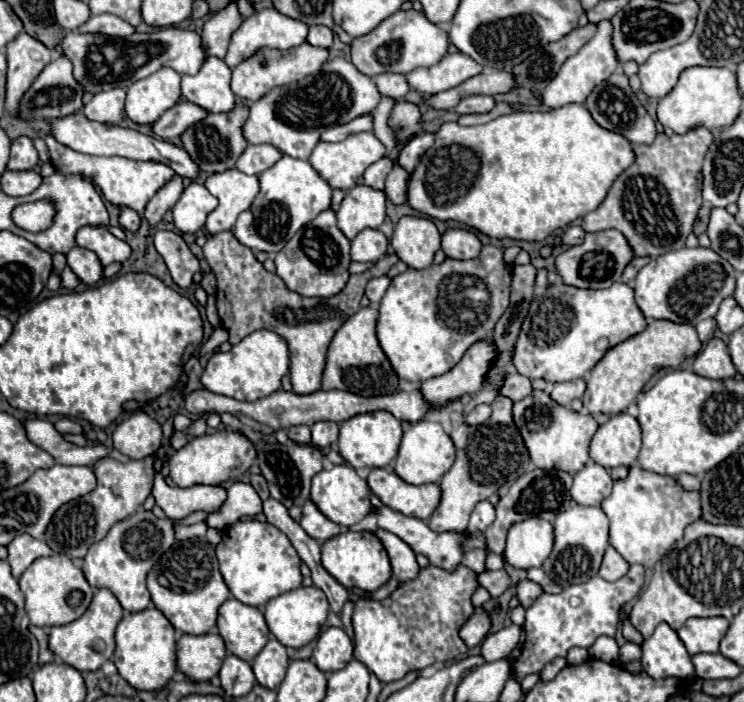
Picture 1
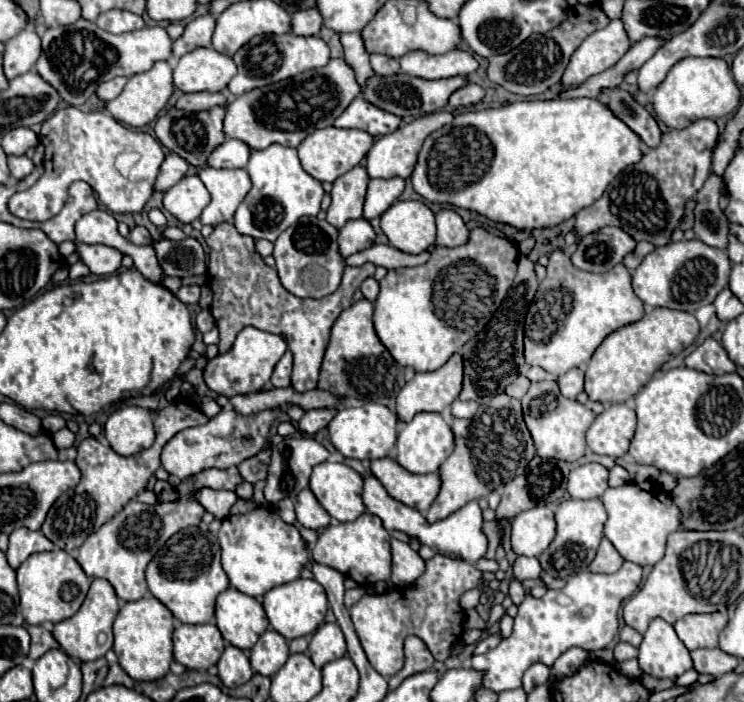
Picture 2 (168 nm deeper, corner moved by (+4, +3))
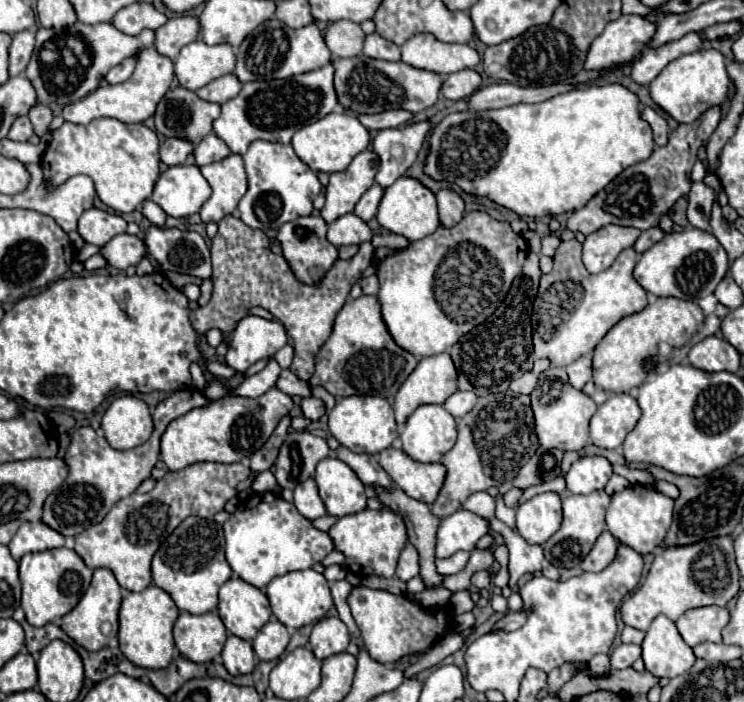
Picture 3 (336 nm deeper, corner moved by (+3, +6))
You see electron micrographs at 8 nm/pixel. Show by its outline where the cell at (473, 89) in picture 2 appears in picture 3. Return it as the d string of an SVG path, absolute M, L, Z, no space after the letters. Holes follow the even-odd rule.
M465 68L465 70L459 70L459 72L447 74L445 80L443 80L441 92L449 100L461 100L461 98L471 96L479 86L481 86L481 76L475 70Z

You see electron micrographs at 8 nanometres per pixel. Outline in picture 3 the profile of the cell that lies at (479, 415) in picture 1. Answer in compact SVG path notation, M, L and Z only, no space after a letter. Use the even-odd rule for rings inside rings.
M457 390L457 392L453 392L453 394L445 400L443 408L445 408L451 416L461 418L461 416L465 416L465 414L475 406L475 402L477 402L477 396L475 396L473 392Z

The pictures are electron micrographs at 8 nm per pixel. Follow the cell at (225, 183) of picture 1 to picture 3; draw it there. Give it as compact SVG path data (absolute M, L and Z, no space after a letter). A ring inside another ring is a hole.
M229 154L219 162L203 166L201 172L213 190L211 198L201 206L201 220L219 222L223 216L235 212L239 200L247 192L243 158L237 154Z

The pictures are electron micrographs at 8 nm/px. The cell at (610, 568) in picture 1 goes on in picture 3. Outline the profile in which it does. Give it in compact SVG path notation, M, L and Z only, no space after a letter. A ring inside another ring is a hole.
M603 530L601 536L597 538L595 546L591 548L591 552L583 558L581 568L589 570L589 572L601 572L605 566L609 566L617 554L617 546L619 542L613 538L613 534L609 534L609 530Z

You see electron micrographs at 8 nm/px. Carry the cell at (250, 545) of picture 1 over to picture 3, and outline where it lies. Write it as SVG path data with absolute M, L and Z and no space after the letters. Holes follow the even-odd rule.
M265 492L241 502L231 518L223 524L225 532L225 556L233 572L245 582L265 588L273 578L293 570L305 570L319 564L329 552L333 552L333 540L327 532L313 526L311 520L301 516L293 502L287 502L277 492Z

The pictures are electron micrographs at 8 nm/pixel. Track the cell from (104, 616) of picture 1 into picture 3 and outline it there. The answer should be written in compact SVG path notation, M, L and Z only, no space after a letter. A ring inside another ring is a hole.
M97 568L93 572L91 586L87 588L85 596L79 600L79 604L63 616L61 628L67 632L69 638L73 638L79 646L83 646L89 652L97 652L107 646L109 638L118 633L118 615L121 606L121 586L115 580L113 572L107 568Z

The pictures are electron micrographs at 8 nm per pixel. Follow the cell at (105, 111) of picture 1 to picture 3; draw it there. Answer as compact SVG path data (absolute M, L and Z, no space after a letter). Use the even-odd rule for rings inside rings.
M133 56L133 58L125 58L125 62L113 66L113 68L107 72L107 76L105 76L107 82L109 82L109 84L125 82L125 80L133 74L133 70L135 70L135 62L137 62L137 56Z

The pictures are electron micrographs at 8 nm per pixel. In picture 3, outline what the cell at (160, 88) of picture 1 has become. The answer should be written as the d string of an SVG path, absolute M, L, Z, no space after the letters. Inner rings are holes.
M145 48L139 54L137 68L133 76L121 84L103 84L91 94L87 94L83 100L73 102L63 108L63 118L73 124L89 124L95 118L111 116L121 122L143 122L149 116L155 114L157 102L165 96L173 80L173 62L165 56L161 56L155 48Z

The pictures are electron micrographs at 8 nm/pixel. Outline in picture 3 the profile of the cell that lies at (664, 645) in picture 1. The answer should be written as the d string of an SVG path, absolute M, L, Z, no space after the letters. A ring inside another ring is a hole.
M659 614L643 640L643 662L645 668L661 678L675 678L677 674L683 674L695 664L693 648L685 644L681 634L677 632L677 626L667 616Z

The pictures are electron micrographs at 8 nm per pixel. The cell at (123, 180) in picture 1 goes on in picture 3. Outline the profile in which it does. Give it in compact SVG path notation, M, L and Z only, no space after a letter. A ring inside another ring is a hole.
M95 118L87 126L65 122L61 128L55 130L53 140L49 142L43 154L41 168L45 180L51 186L59 186L75 174L87 174L95 182L95 192L103 204L107 204L115 212L133 212L135 208L141 206L143 200L151 196L153 184L159 176L159 140L155 132L149 130L145 124L125 124L115 118Z

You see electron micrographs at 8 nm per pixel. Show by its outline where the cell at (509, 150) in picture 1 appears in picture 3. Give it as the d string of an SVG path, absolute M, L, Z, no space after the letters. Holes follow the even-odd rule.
M605 84L605 86L589 86L583 90L569 90L565 94L553 96L545 102L539 104L517 104L517 106L507 106L507 108L499 108L499 110L483 110L483 112L475 112L475 110L465 110L465 112L455 112L445 116L435 128L433 128L433 136L431 136L431 152L425 160L425 172L435 178L435 180L445 180L451 186L459 186L461 190L475 194L475 196L487 196L493 202L511 208L513 212L517 212L519 216L545 216L545 214L563 214L563 212L573 212L581 206L585 206L589 202L591 196L595 196L597 192L601 192L613 178L617 178L617 174L621 174L625 168L643 162L645 158L649 158L649 154L653 152L653 132L649 130L649 124L641 118L641 102L637 98L637 94L633 94L629 88L621 86L621 84Z

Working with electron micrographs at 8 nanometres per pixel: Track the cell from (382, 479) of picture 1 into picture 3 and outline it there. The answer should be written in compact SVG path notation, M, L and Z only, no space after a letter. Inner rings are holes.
M385 448L379 452L377 462L383 466L383 470L389 474L393 484L401 488L407 496L421 500L425 504L433 504L443 482L445 482L445 466L435 464L423 464L409 458L403 450L397 448Z

